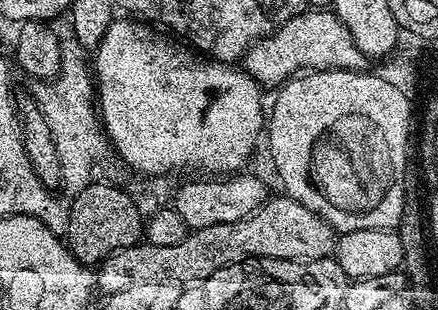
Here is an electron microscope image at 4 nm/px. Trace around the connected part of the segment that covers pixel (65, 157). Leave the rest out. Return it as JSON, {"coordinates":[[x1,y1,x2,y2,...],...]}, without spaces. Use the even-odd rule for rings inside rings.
{"coordinates":[[72,35,62,37,60,47,60,71,49,83,42,83,36,92,36,100,44,107,48,127,54,136,56,151,60,155,60,167,65,188,77,191,91,184,94,165,102,161,102,152,108,149,108,141,100,124,96,108,96,82,87,61,88,50]]}

